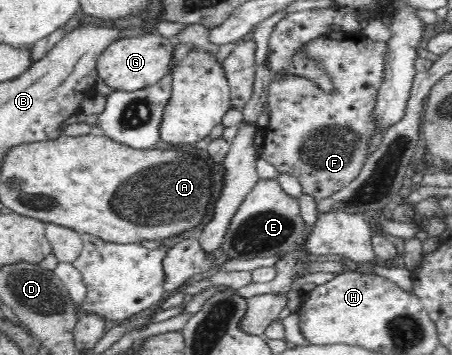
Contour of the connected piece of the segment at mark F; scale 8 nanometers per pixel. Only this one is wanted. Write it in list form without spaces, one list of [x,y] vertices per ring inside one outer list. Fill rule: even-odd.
[[[332,31],[311,42],[307,46],[307,53],[321,59],[323,67],[333,79],[333,92],[317,88],[306,78],[287,77],[271,81],[265,100],[269,122],[267,127],[261,128],[263,143],[258,148],[259,158],[271,163],[279,175],[293,177],[301,185],[302,194],[316,199],[329,196],[359,176],[371,154],[371,138],[379,130],[375,104],[385,76],[387,42],[369,40],[357,31]]]

